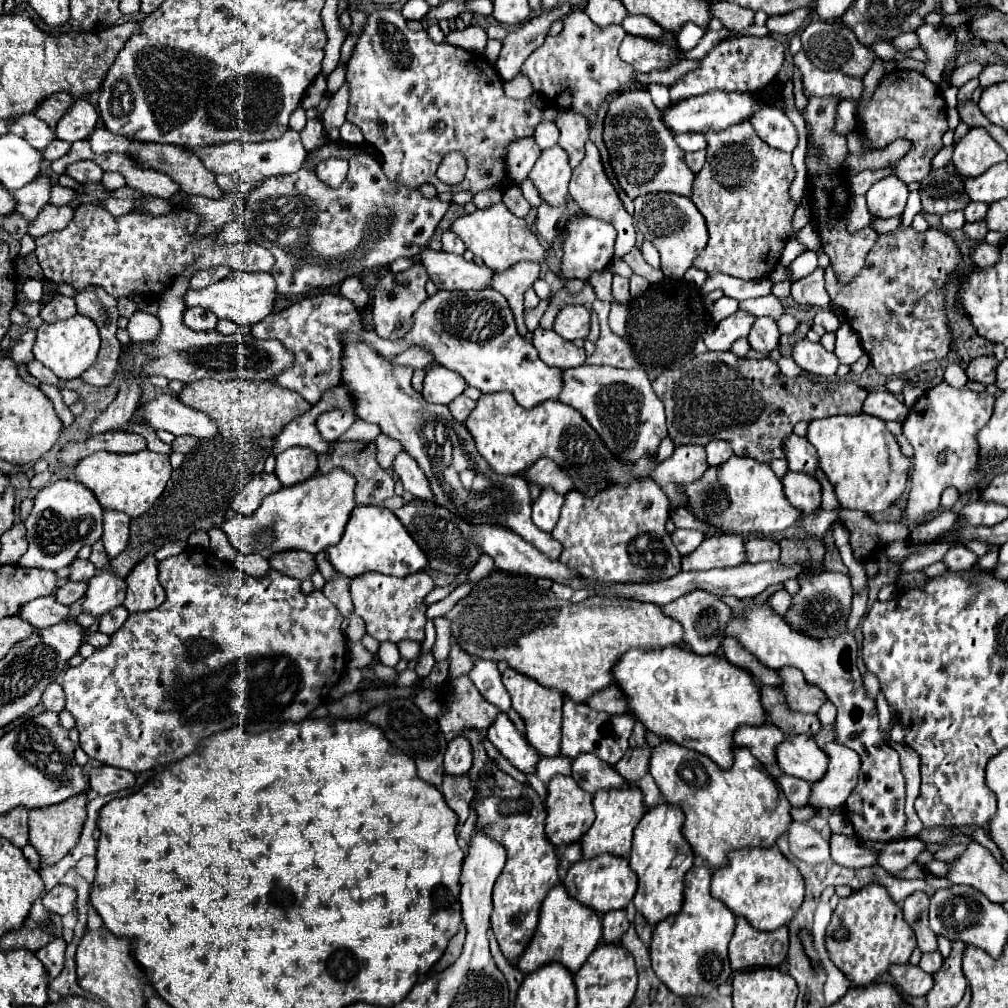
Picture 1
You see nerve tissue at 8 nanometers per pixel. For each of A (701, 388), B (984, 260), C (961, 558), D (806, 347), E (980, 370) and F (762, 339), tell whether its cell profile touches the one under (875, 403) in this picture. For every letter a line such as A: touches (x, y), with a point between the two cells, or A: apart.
A: touches (863, 401)
B: apart
C: apart
D: apart
E: apart
F: apart

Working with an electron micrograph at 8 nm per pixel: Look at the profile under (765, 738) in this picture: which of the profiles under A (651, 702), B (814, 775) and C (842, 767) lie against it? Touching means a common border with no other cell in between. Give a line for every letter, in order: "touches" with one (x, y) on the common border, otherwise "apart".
A: touches (744, 725)
B: touches (776, 757)
C: apart

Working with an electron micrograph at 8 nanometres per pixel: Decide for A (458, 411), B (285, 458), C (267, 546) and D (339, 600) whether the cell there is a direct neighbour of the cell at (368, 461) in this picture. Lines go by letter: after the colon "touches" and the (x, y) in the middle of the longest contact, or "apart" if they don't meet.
A: apart
B: touches (316, 462)
C: touches (349, 473)
D: apart

